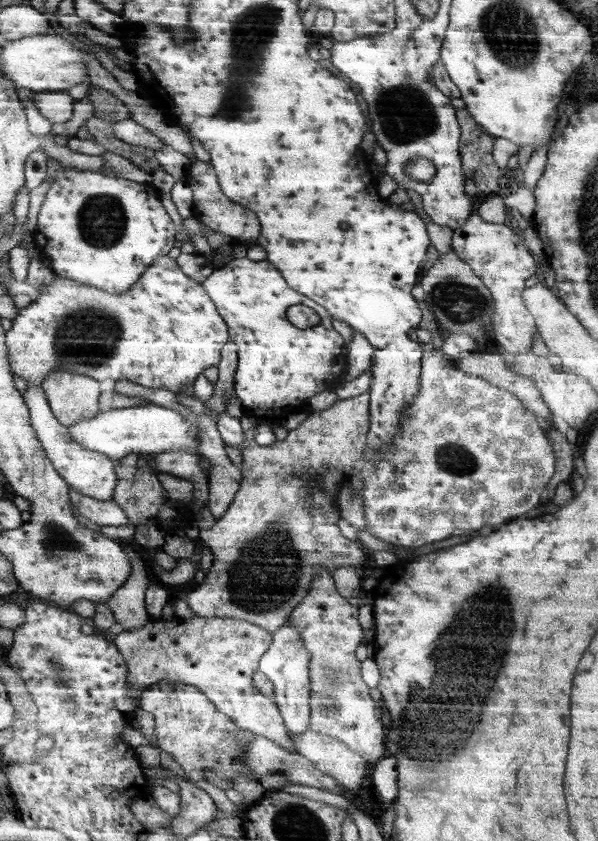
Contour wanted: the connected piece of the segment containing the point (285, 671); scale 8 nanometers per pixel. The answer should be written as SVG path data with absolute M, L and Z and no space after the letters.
M287 622L277 634L273 634L275 642L271 650L261 660L261 672L269 676L269 680L275 682L275 702L279 704L279 710L283 712L283 718L287 722L289 732L303 734L313 726L313 708L311 708L311 672L309 664L313 654L307 650L305 640L301 640L301 634L295 630L291 622Z

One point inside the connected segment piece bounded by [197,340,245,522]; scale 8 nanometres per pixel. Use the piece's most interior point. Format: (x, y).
(225, 478)

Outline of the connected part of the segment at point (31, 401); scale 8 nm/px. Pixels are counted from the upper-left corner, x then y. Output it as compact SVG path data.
M29 384L27 392L25 392L27 404L31 406L31 422L39 434L39 440L43 442L43 448L47 450L47 456L51 458L51 462L55 462L55 468L59 470L59 474L63 474L63 478L67 478L67 482L71 484L73 490L87 494L91 498L97 500L115 500L115 492L119 486L119 476L115 474L117 468L117 460L109 458L107 454L89 450L87 446L83 446L81 442L77 442L71 436L69 426L65 426L53 412L51 402L47 400L47 392L43 386L37 384Z

